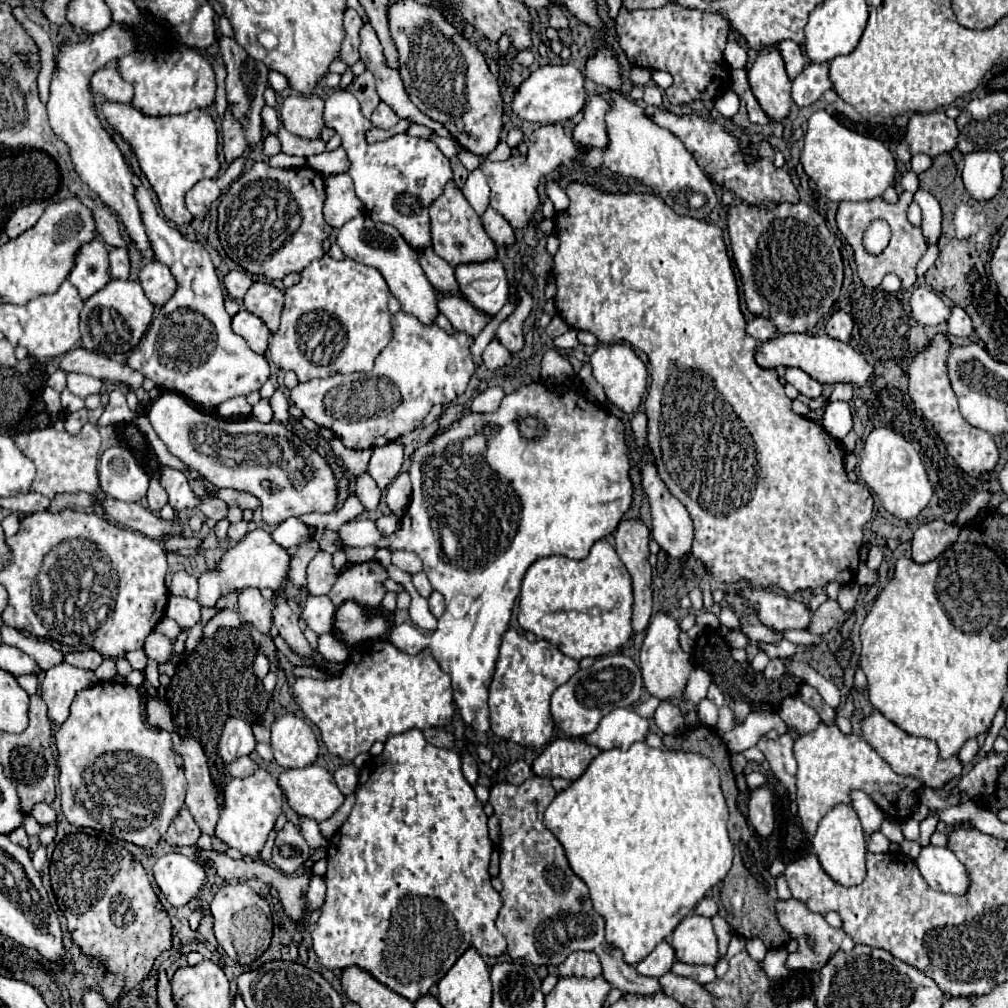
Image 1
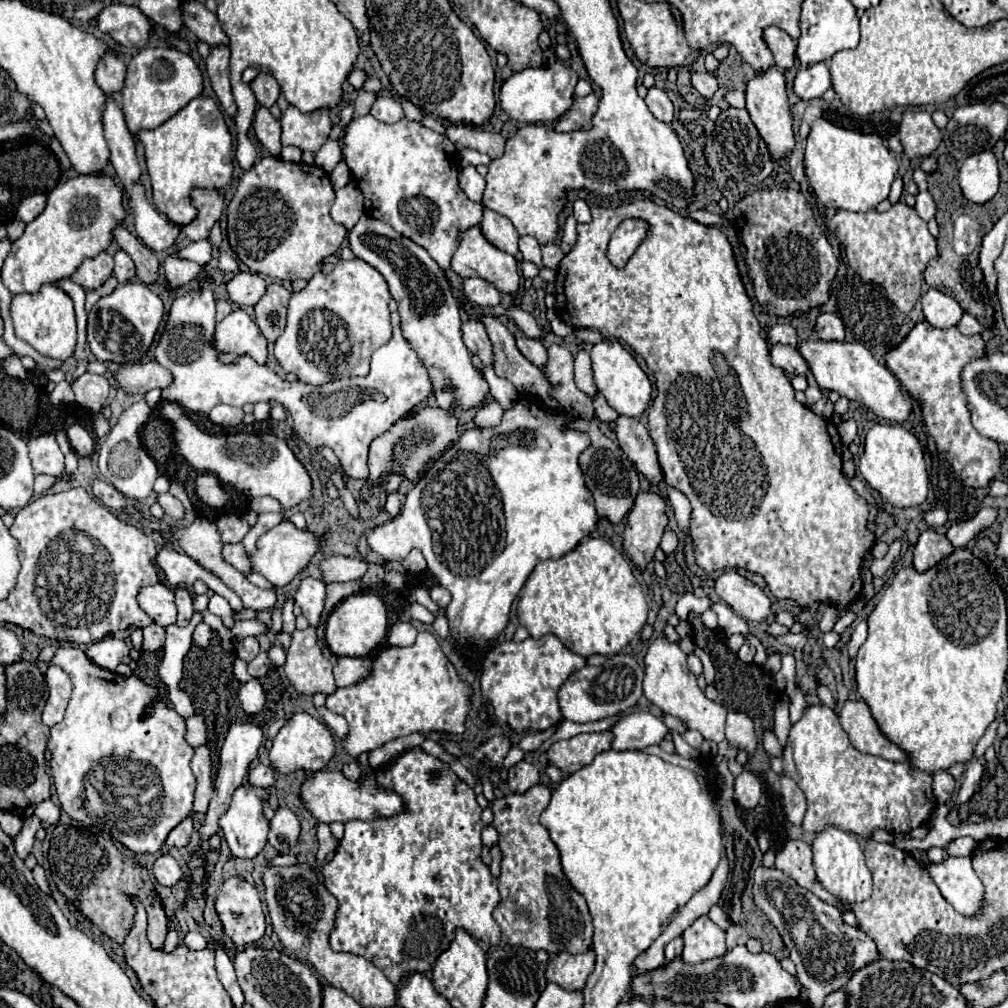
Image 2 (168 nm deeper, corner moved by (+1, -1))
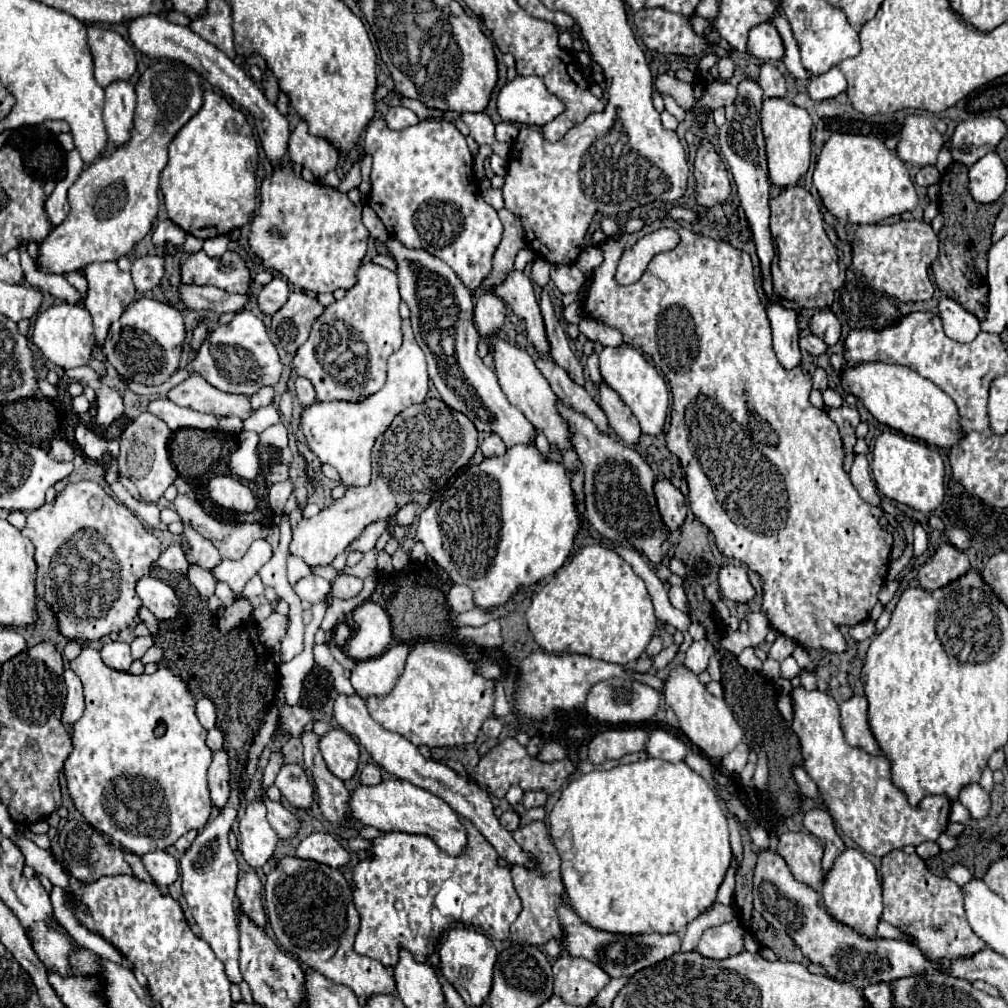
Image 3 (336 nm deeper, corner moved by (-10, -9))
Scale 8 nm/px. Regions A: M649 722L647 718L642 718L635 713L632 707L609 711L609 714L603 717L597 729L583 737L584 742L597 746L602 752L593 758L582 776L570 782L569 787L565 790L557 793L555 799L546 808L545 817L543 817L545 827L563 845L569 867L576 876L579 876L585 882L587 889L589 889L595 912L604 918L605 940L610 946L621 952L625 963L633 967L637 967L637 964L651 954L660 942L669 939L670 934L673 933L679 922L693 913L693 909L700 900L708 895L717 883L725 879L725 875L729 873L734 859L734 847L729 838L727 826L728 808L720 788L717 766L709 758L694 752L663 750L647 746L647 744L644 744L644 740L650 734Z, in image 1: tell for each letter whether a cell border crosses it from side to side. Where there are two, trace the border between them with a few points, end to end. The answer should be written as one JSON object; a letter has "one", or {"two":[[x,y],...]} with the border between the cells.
{"A":{"two":[[643,742],[635,741],[627,749],[612,747],[602,751]]}}

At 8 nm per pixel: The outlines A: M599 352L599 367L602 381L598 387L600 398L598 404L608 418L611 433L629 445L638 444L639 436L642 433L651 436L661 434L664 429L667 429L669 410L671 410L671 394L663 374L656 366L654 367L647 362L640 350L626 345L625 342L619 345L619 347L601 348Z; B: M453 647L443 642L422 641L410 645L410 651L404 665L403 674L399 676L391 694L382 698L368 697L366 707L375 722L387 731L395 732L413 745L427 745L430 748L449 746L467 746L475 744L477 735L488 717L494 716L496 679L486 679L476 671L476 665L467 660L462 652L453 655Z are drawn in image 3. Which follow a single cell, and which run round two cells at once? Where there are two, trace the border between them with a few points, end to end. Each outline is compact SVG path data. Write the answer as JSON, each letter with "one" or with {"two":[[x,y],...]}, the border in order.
{"A":{"two":[[602,380],[620,397],[637,420],[639,429],[642,432]]},"B":"one"}

